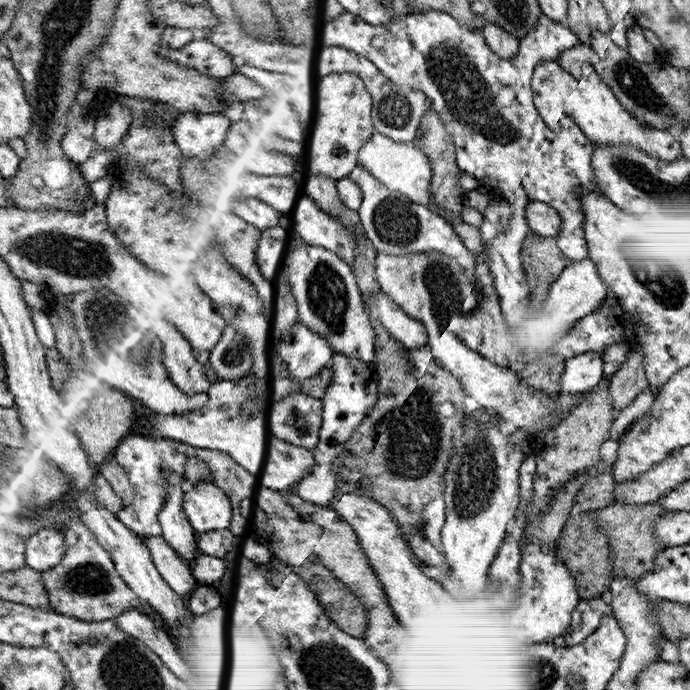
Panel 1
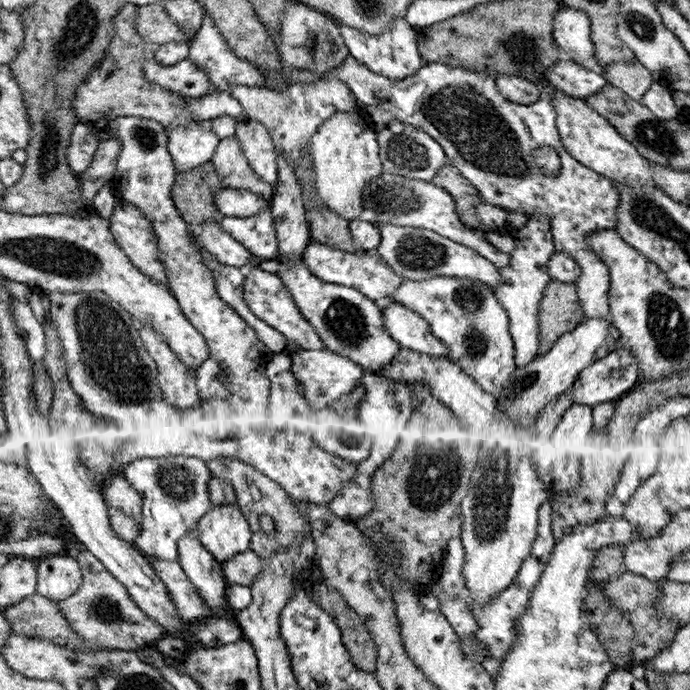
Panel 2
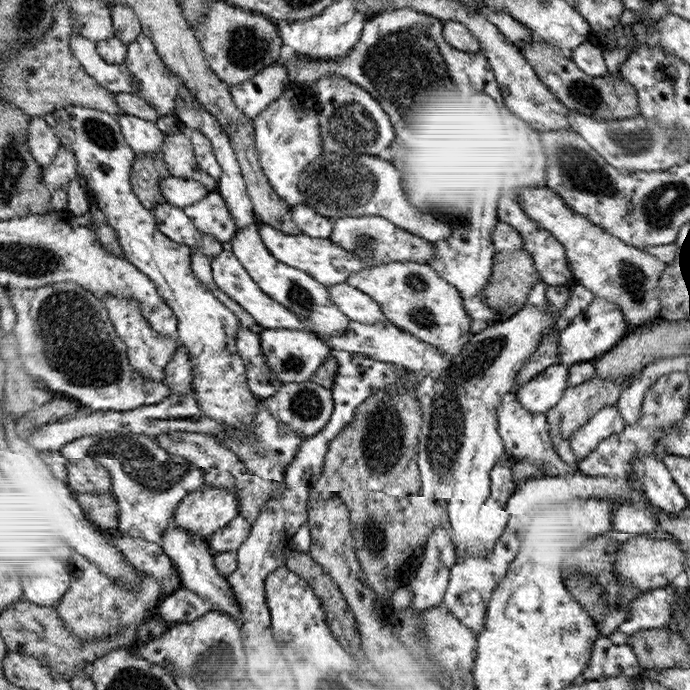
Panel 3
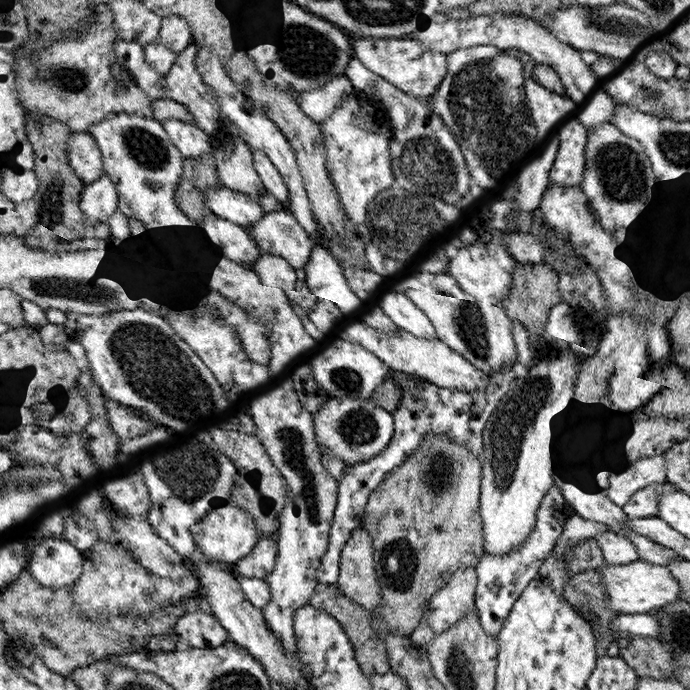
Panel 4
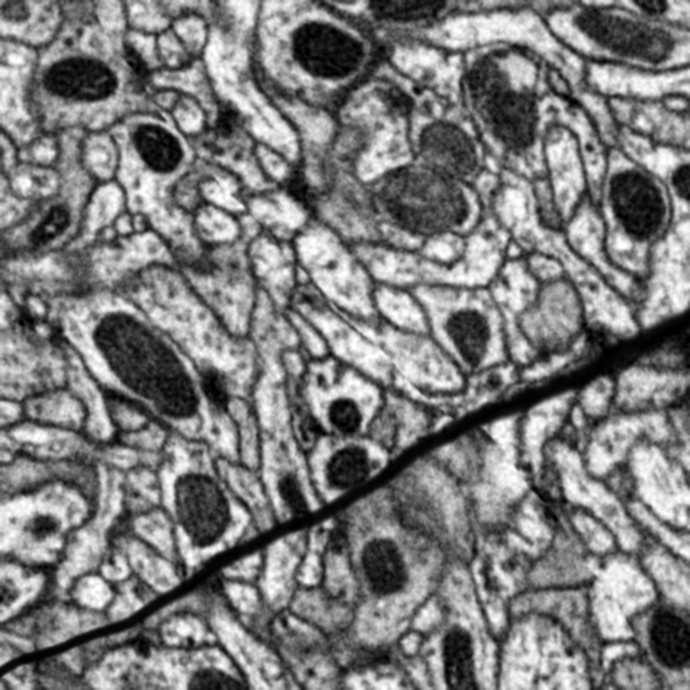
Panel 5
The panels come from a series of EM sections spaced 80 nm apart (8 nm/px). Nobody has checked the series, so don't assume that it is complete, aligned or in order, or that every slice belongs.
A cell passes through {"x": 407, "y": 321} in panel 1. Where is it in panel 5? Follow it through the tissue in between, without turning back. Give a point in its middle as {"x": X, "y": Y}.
{"x": 398, "y": 306}

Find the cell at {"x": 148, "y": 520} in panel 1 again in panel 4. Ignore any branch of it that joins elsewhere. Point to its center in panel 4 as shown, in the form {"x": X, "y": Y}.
{"x": 183, "y": 465}

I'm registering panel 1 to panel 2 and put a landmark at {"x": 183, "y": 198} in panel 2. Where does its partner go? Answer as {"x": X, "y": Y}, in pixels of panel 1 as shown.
{"x": 196, "y": 176}

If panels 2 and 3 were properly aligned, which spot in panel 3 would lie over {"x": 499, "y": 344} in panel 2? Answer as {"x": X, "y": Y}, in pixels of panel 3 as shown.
{"x": 453, "y": 317}

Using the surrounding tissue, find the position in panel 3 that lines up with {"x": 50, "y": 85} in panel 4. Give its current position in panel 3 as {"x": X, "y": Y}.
{"x": 0, "y": 78}

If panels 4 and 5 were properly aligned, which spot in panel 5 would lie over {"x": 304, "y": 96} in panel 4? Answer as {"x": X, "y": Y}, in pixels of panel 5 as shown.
{"x": 318, "y": 93}

